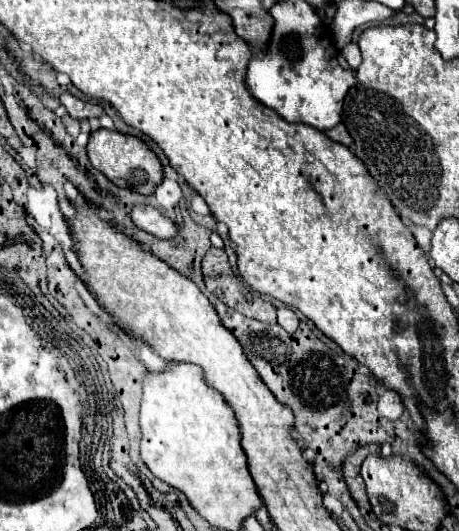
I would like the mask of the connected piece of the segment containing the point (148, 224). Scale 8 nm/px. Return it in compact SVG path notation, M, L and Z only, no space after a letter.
M135 204L131 208L131 220L137 228L141 228L157 238L173 238L177 232L175 224L149 204Z

